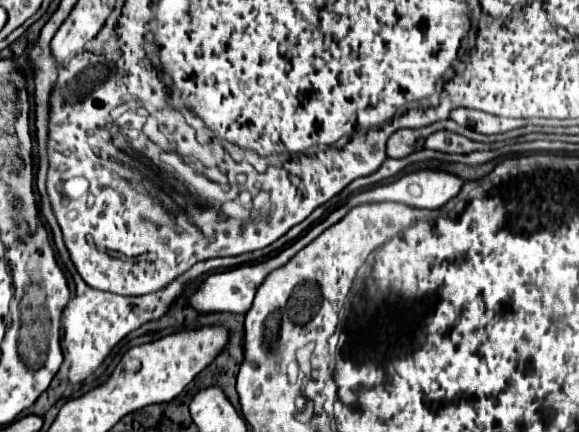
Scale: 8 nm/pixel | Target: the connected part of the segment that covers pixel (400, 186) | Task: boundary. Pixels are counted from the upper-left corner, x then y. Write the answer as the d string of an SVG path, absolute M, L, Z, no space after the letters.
M418 170L418 172L410 172L406 174L404 178L398 178L396 182L390 182L390 184L382 184L382 186L374 186L370 190L364 190L356 196L350 198L350 210L354 206L360 206L364 202L386 202L386 200L394 200L394 202L404 202L408 206L416 206L416 208L428 208L428 210L434 210L434 208L440 208L444 206L450 198L454 198L460 188L462 188L464 180L456 174L450 174L450 172L438 172L438 170Z

